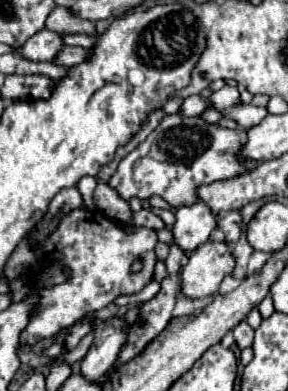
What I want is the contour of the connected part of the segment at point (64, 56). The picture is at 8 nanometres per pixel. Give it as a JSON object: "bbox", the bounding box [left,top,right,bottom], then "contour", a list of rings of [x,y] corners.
{"bbox":[54,47,92,67],"contour":[[[70,47],[70,49],[64,49],[64,53],[60,53],[60,57],[56,57],[54,63],[66,65],[66,67],[74,67],[74,65],[80,65],[82,61],[86,61],[90,57],[92,57],[92,49]]]}

